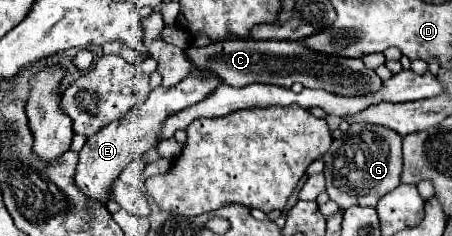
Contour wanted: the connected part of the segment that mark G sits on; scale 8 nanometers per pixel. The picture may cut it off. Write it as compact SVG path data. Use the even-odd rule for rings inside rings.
M351 124L349 132L333 140L325 154L325 180L329 198L343 210L355 204L375 206L389 190L399 184L401 174L401 136L375 124Z

